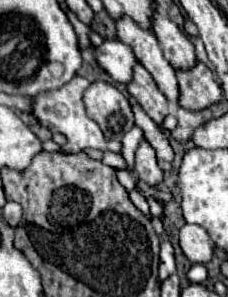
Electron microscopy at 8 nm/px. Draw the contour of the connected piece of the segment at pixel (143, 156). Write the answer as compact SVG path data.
M142 140L138 150L136 150L134 172L148 186L154 186L154 184L162 182L162 170L160 170L160 166L156 162L156 152L154 152L154 148L146 140Z

